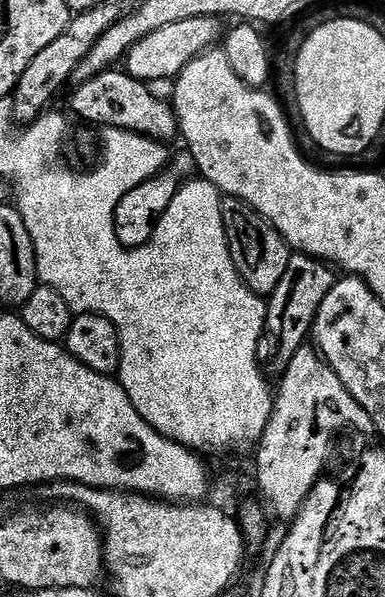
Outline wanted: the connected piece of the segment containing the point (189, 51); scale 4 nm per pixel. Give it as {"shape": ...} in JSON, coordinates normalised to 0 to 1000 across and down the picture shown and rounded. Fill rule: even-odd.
{"shape":[[[486,28],[486,35],[455,35],[444,42],[423,42],[423,49],[403,49],[403,55],[382,55],[382,62],[371,62],[371,69],[361,69],[325,90],[322,117],[332,119],[340,129],[390,142],[408,142],[416,132],[457,134],[460,127],[470,124],[470,117],[486,109],[496,109],[496,102],[506,95],[517,95],[532,85],[556,84],[577,70],[579,45],[574,52],[574,39],[577,34],[564,28]]]}

